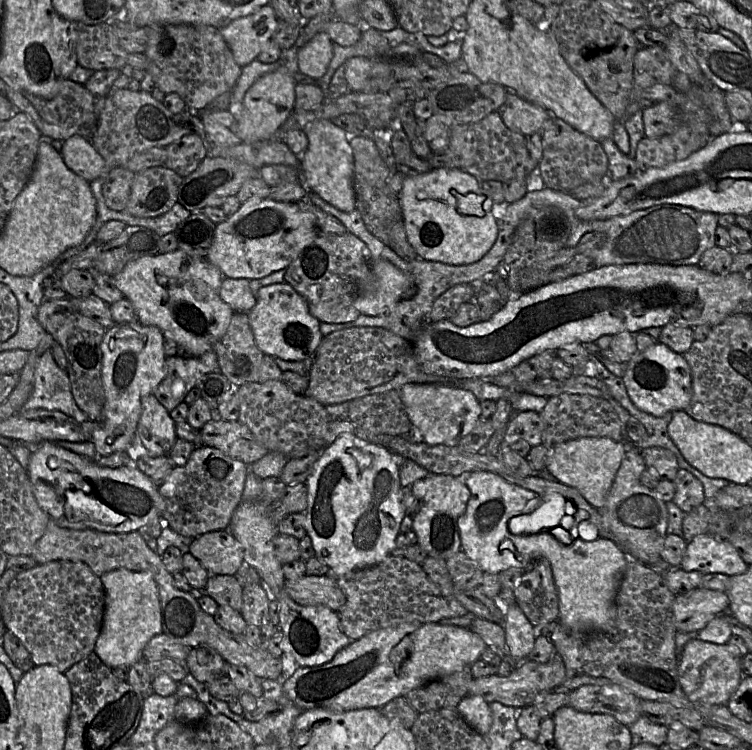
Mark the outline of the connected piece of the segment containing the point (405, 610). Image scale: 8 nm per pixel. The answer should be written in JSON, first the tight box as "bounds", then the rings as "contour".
{"bounds":[328,555,468,641],"contour":[[[388,555],[382,562],[362,569],[337,574],[329,569],[328,574],[343,591],[346,602],[337,614],[347,637],[352,641],[384,628],[402,623],[438,623],[442,619],[459,617],[468,614],[468,610],[453,596],[445,595],[425,573],[421,564],[407,559],[405,556]]]}

